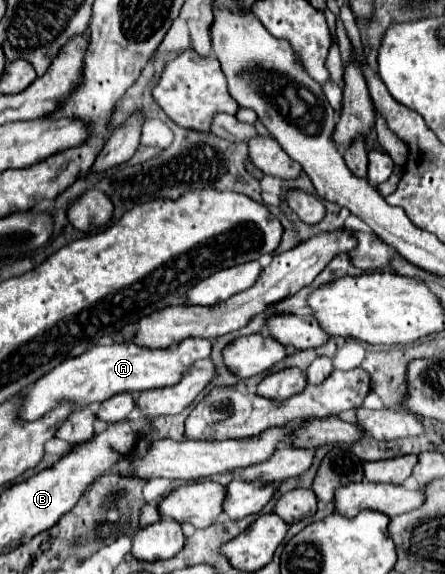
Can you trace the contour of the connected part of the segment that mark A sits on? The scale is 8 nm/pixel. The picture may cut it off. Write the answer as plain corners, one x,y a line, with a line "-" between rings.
189,337
181,341
177,347
169,349
141,349
141,345
133,343
113,343
113,345
95,345
85,351
81,357
73,357
57,365
57,369
49,371
41,377
31,389
23,393
21,417
27,421
35,421
45,415
49,409
57,405
61,399
73,401
77,407
89,403
101,403
121,391
137,393
147,389
171,387
181,381
181,377
191,369
191,365
199,359
207,359
211,355
211,341
201,337

